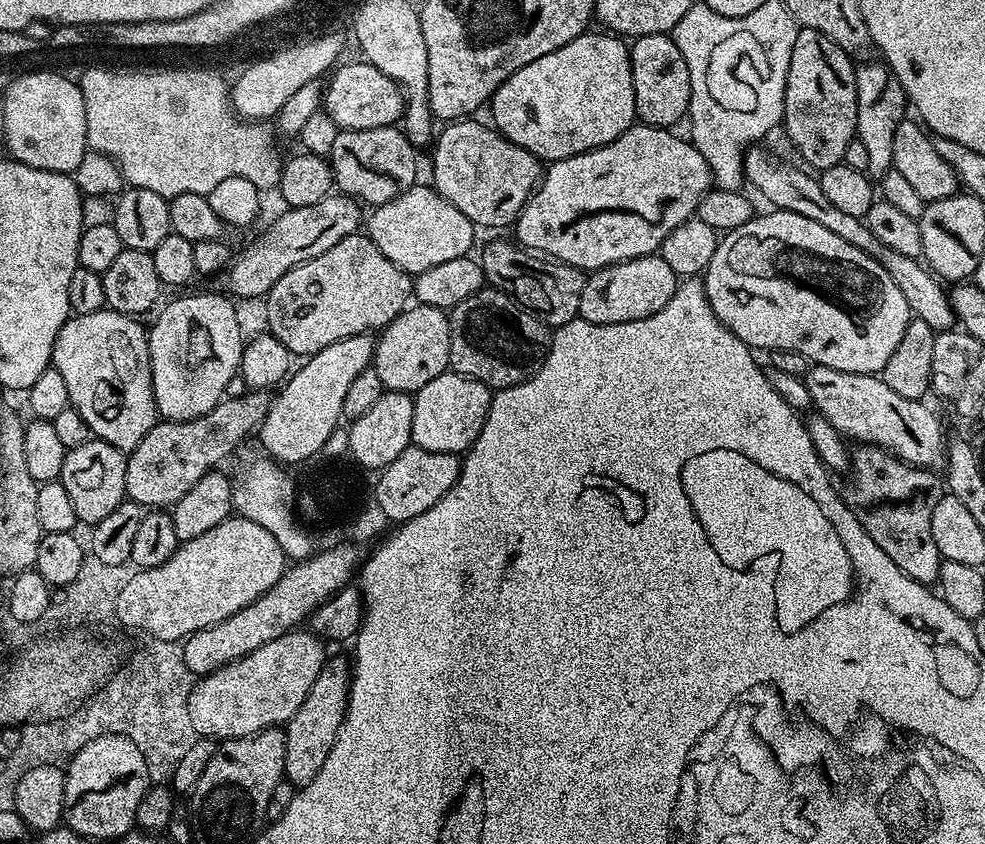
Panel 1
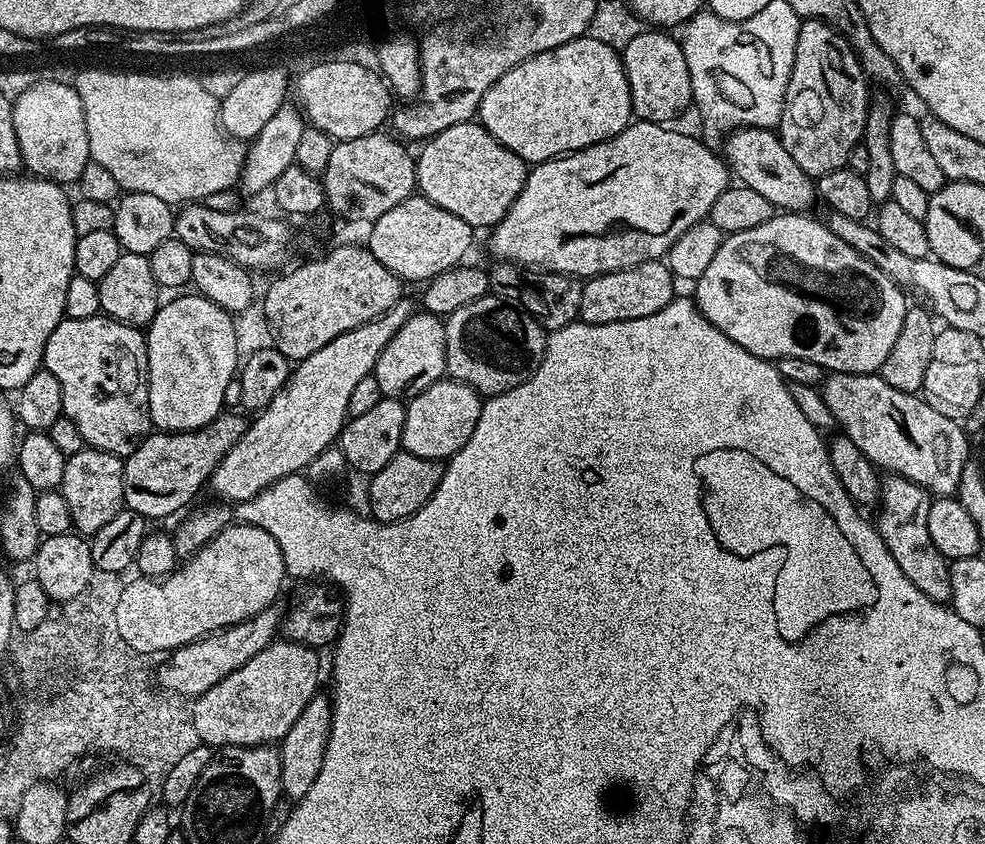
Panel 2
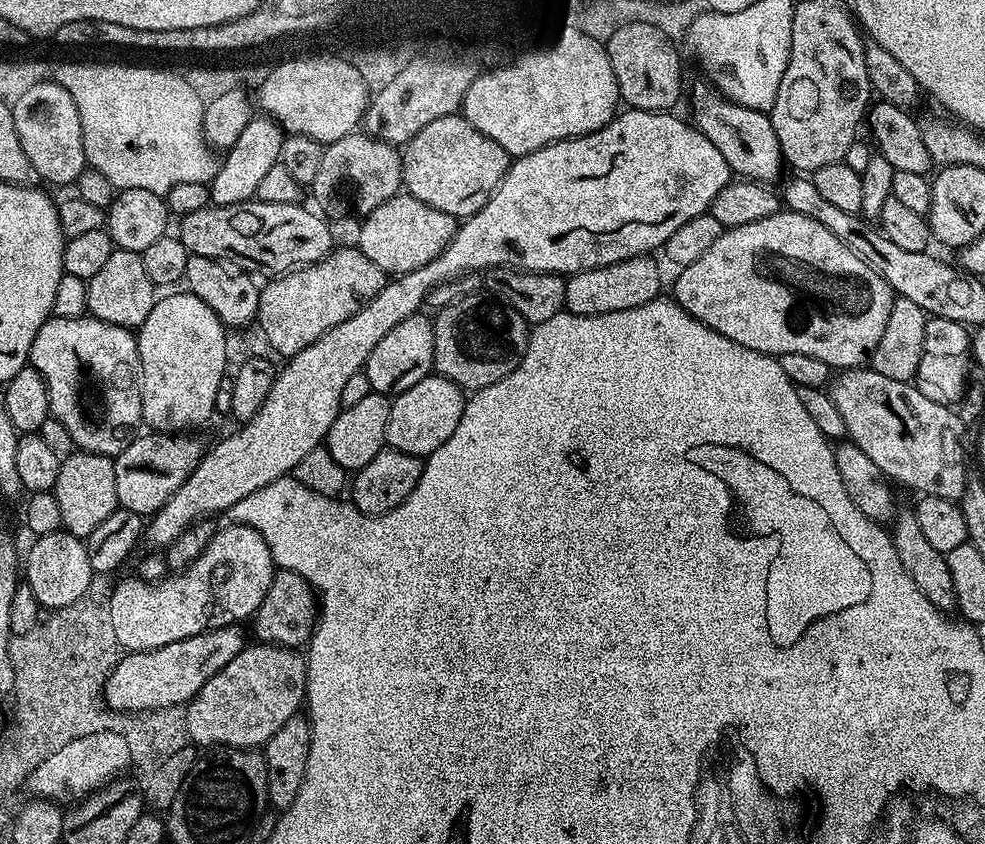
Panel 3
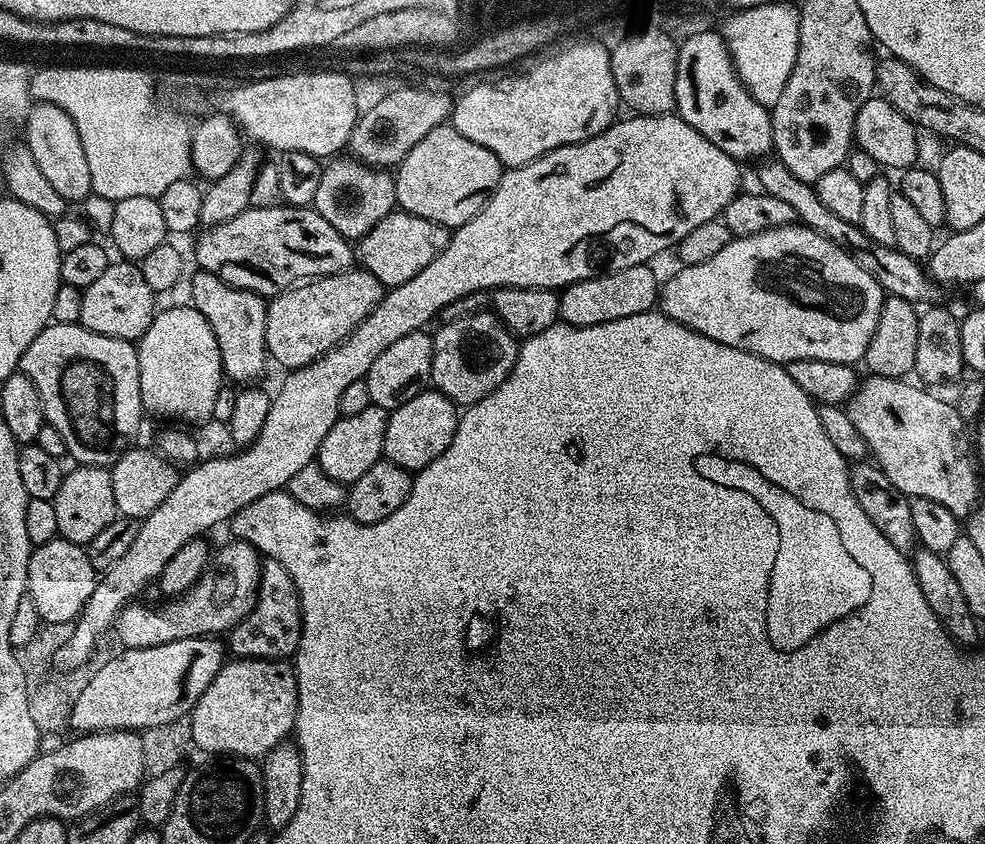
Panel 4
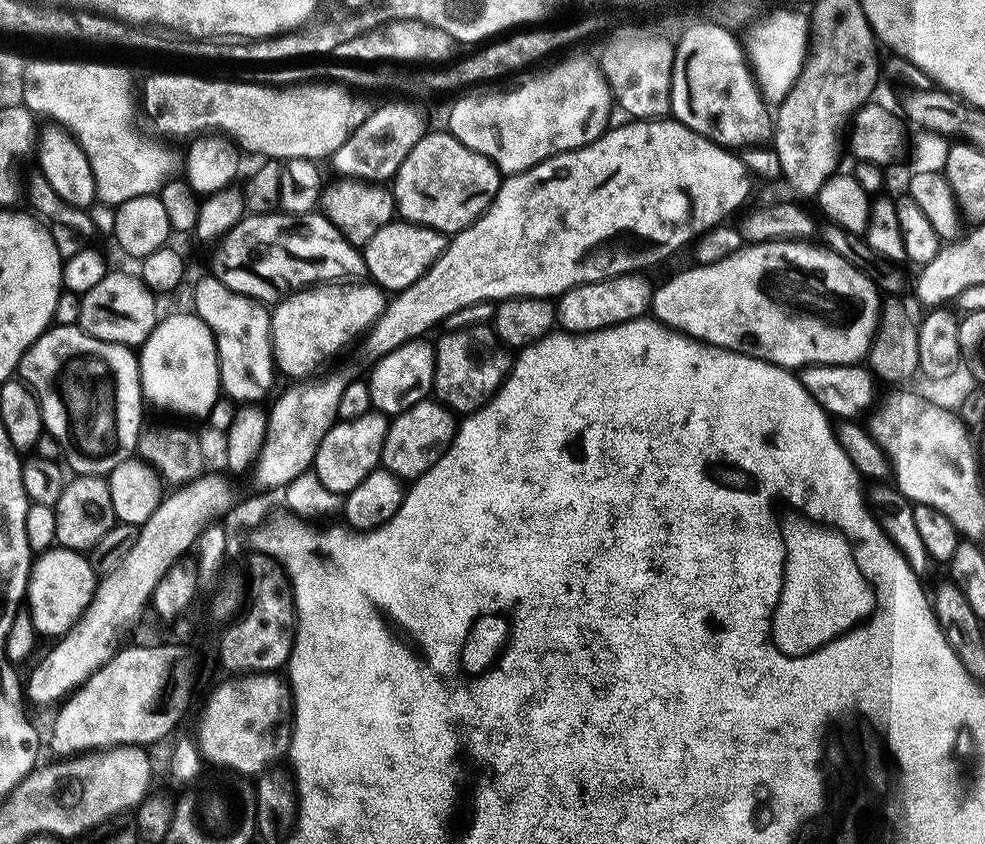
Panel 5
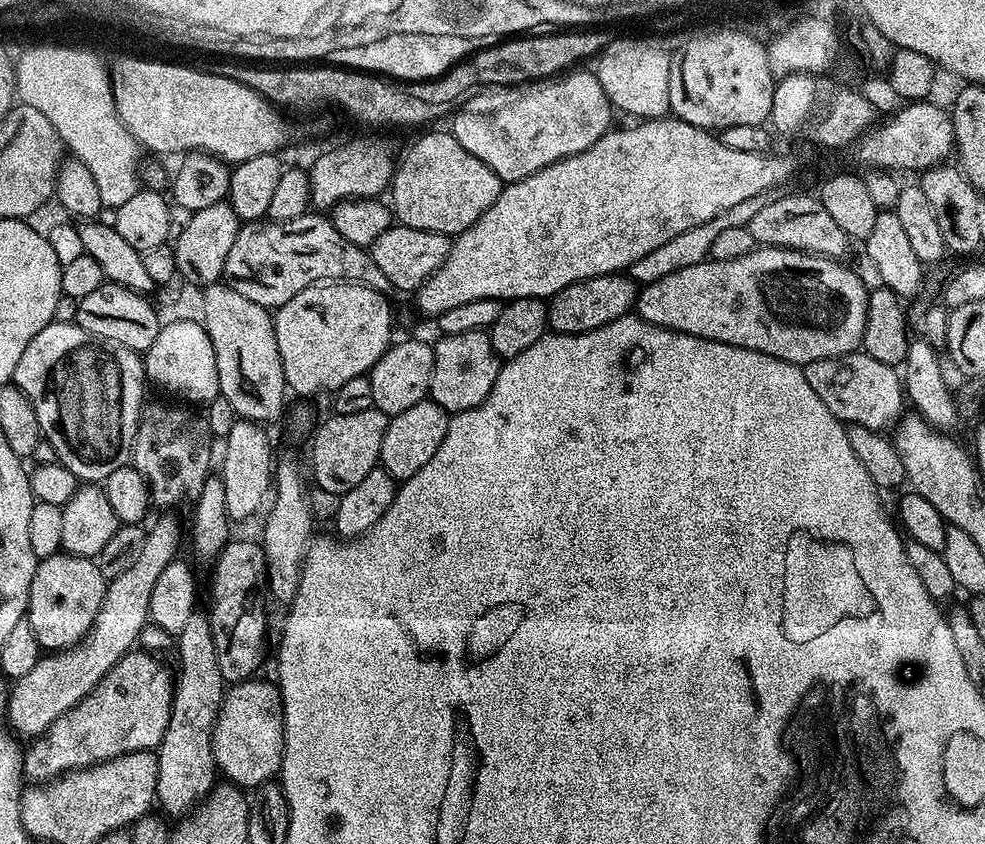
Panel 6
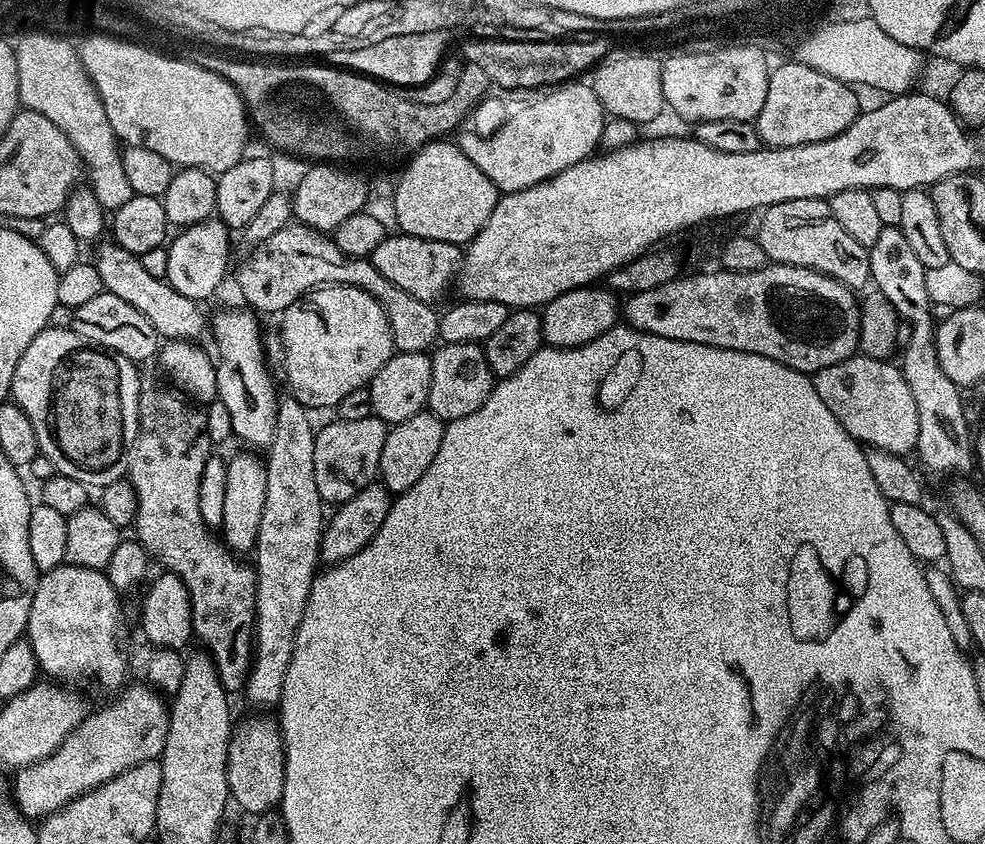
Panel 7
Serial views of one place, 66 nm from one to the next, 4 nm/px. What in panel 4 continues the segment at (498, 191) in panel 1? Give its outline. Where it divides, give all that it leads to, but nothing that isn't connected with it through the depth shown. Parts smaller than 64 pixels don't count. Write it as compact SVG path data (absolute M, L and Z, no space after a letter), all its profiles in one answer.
M441 126L430 130L430 134L413 146L395 169L396 203L403 211L418 218L426 218L455 230L472 219L472 203L479 196L487 197L495 190L501 175L499 158L486 150L486 146L470 142L470 138L463 136L456 128Z

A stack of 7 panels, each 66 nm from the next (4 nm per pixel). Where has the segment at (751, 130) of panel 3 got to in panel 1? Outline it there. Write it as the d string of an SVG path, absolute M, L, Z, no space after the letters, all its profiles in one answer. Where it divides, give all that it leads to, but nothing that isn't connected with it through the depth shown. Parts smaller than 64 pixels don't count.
M753 146L745 152L744 179L749 185L753 184L772 203L769 205L773 209L802 214L802 218L810 218L810 222L818 222L818 226L826 226L826 230L838 234L838 238L850 242L850 246L858 246L858 250L873 256L886 270L886 274L894 278L894 286L902 290L902 298L906 298L908 308L915 319L926 322L937 330L948 330L953 327L954 315L949 293L945 285L920 260L906 258L906 254L898 254L898 250L890 250L890 246L878 242L878 238L870 234L868 225L861 217L845 214L843 210L838 210L838 206L833 206L830 198L822 194L819 179L811 171L803 167L795 168L794 165L771 156L766 149L760 147L764 146Z

